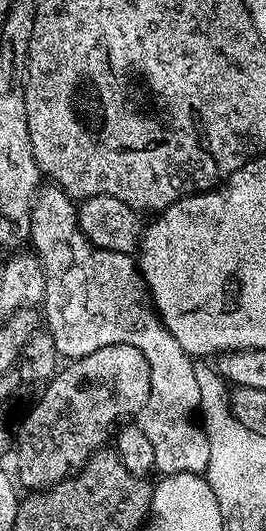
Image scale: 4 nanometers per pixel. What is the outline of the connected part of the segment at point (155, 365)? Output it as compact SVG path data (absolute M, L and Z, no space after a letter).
M47 183L35 194L31 208L30 244L43 264L45 271L45 295L41 302L46 330L51 334L56 354L63 359L78 359L101 347L113 347L117 343L129 343L145 355L151 372L151 390L137 424L149 435L153 443L155 469L163 475L172 473L206 474L209 467L209 439L203 430L199 415L201 387L197 387L195 361L185 352L181 343L163 326L159 314L145 296L145 282L139 272L136 258L129 253L118 253L97 247L81 231L79 211L70 193L54 183Z

